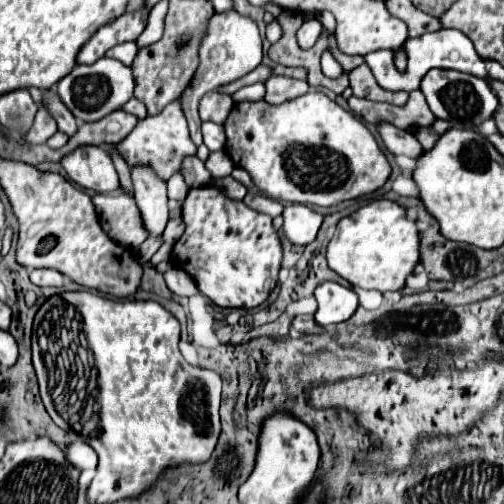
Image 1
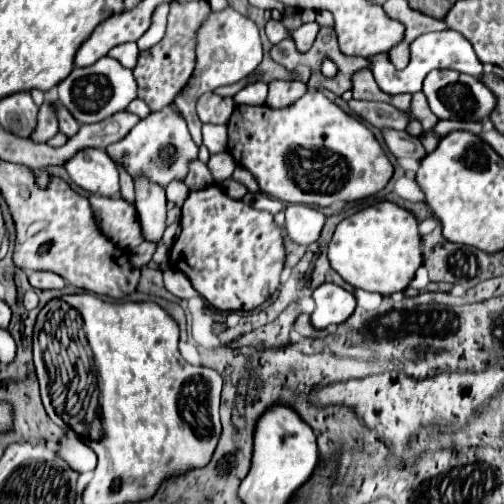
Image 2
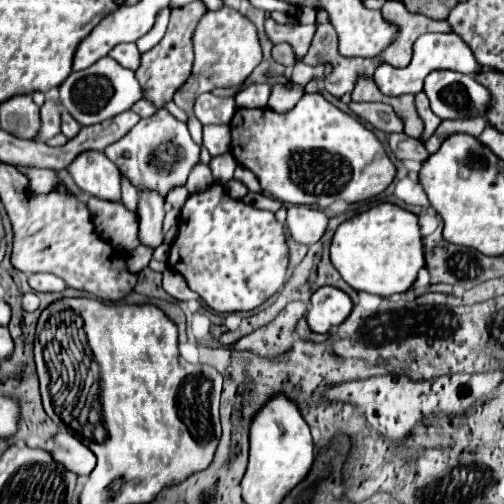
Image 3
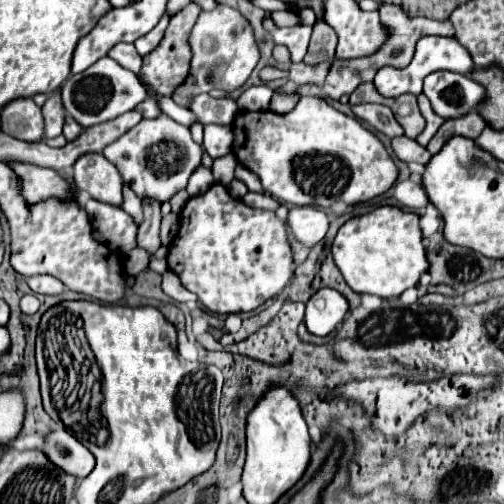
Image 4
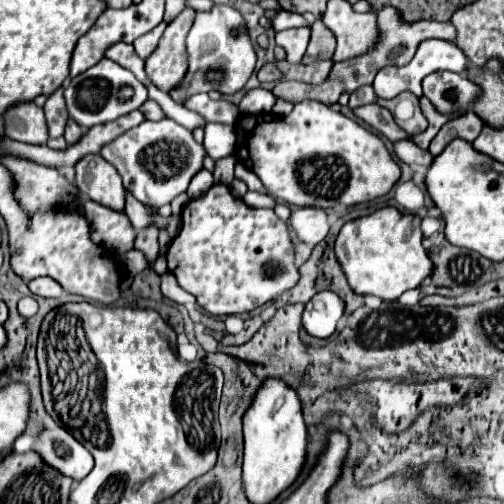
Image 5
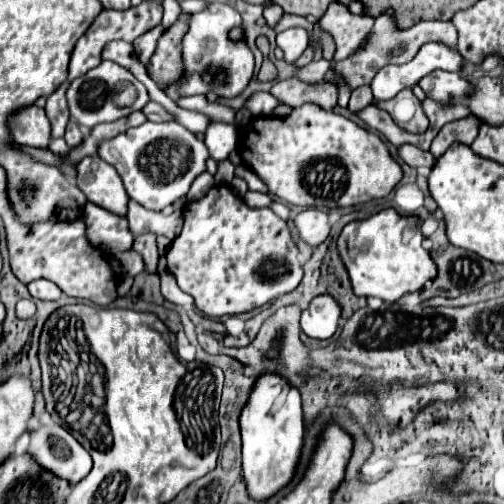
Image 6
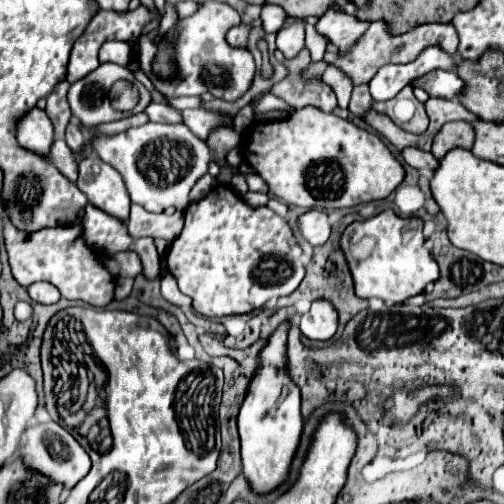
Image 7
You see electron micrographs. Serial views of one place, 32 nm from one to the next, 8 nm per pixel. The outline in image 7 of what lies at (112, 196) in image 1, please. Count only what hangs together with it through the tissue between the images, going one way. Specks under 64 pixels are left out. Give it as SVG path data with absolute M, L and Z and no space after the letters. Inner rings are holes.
M88 204L84 216L84 238L98 252L110 252L110 244L120 244L120 252L128 250L132 244L132 236L128 234L128 226L124 220L118 220L104 210Z

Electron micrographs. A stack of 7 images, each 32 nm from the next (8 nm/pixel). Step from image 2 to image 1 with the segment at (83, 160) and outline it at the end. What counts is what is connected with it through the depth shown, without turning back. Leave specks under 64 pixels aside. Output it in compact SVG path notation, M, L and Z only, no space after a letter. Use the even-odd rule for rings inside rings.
M78 146L60 160L62 168L86 190L114 192L118 188L118 174L110 156L100 146Z

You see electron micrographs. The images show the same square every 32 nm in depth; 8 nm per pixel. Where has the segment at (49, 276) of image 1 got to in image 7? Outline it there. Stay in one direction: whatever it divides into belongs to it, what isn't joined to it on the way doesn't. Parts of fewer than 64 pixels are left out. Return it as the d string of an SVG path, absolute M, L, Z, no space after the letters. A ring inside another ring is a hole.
M34 282L34 284L30 284L28 294L30 294L30 298L34 302L44 302L44 304L48 304L48 302L52 304L52 302L60 300L60 292L50 282Z

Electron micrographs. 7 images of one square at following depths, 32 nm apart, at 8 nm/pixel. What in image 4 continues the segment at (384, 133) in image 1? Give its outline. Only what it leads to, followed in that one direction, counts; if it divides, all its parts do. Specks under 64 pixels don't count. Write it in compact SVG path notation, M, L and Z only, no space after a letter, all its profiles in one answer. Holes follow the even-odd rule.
M394 136L392 138L392 150L404 162L426 164L430 160L430 152L424 146L420 146L416 140L408 138L408 136Z

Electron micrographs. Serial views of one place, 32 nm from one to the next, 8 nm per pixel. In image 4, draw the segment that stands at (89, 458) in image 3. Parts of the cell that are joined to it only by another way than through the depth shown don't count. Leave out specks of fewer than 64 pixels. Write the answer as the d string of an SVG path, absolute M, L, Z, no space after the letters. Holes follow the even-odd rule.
M58 426L54 432L46 436L42 452L46 452L46 456L58 468L64 468L64 472L76 478L88 476L96 464L92 452L84 444L80 444L64 426Z

